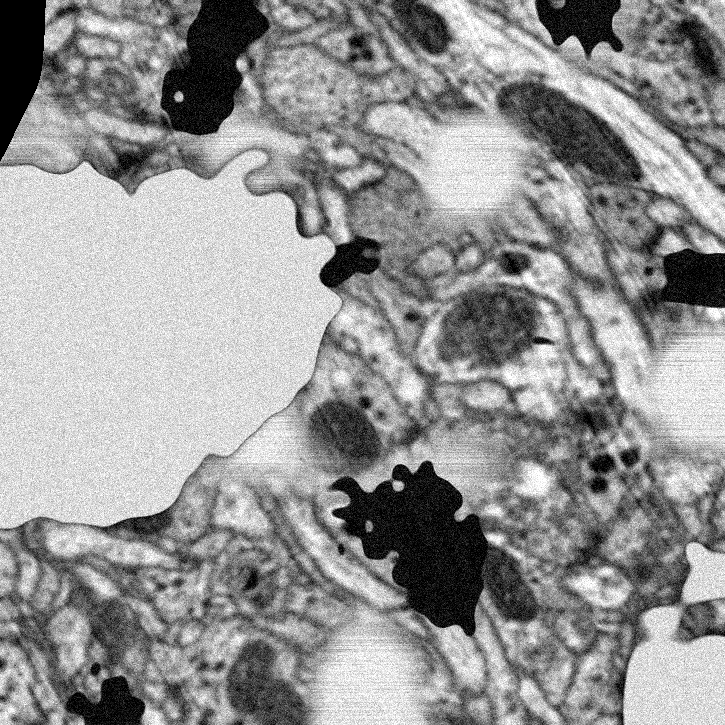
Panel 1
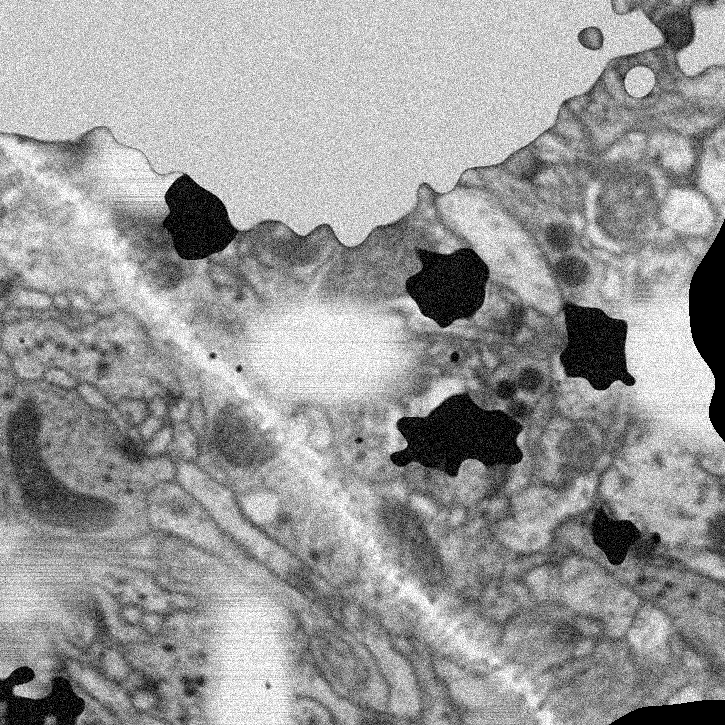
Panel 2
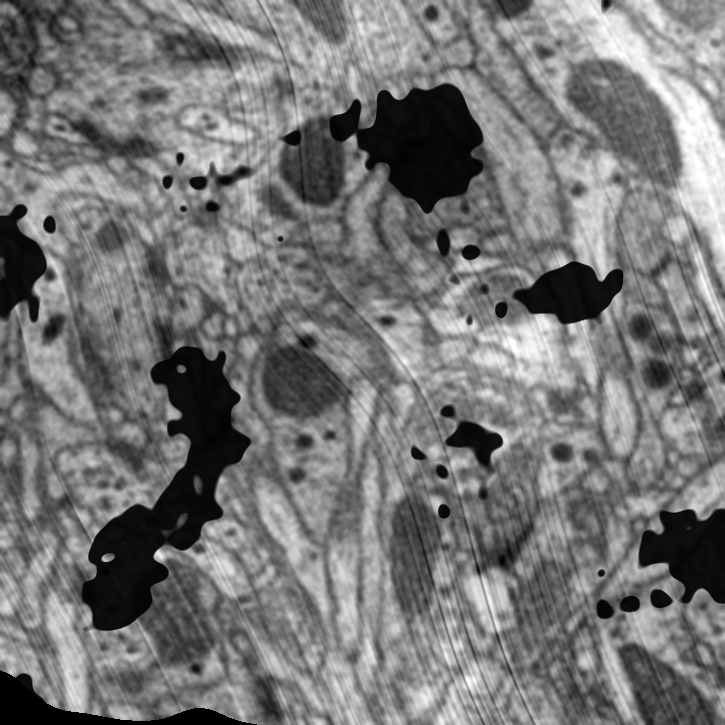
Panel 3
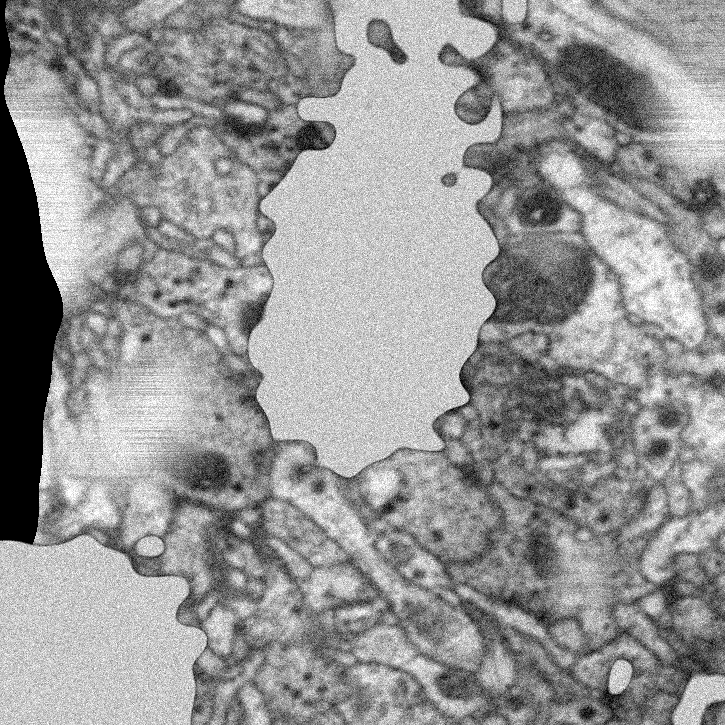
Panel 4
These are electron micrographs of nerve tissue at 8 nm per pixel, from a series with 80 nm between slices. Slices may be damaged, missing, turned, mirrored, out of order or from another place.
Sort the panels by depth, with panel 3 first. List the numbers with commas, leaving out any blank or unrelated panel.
3, 1, 2, 4

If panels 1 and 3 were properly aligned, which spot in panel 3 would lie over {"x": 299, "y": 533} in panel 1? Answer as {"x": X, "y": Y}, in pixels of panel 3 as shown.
{"x": 245, "y": 472}

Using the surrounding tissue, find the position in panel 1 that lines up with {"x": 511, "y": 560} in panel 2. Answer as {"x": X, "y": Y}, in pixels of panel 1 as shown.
{"x": 593, "y": 611}

